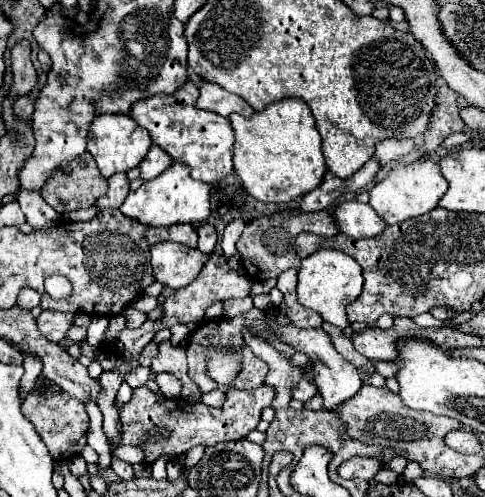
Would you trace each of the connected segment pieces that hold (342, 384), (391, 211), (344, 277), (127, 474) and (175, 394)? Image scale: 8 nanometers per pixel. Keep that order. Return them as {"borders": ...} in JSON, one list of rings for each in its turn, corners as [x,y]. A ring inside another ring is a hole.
{"borders":[[[[293,324],[291,326],[283,326],[283,328],[277,328],[277,334],[283,342],[295,346],[295,350],[299,352],[305,352],[309,356],[309,360],[313,362],[313,374],[315,374],[315,384],[323,396],[323,408],[325,410],[337,410],[337,406],[341,406],[343,402],[351,400],[359,388],[361,388],[361,376],[357,372],[357,368],[349,362],[345,362],[337,350],[333,348],[331,340],[329,340],[329,334],[321,328],[315,328],[315,330],[303,330],[303,328],[295,328]]],[[[419,158],[411,164],[399,164],[387,172],[387,176],[371,188],[369,204],[387,224],[401,224],[409,218],[423,216],[437,206],[441,196],[447,192],[449,182],[441,174],[441,168],[431,158]]],[[[319,250],[301,262],[297,282],[297,302],[303,304],[305,308],[319,312],[325,322],[331,322],[337,328],[345,330],[349,326],[345,308],[361,294],[361,288],[363,288],[363,272],[355,258],[339,250]]],[[[113,456],[113,462],[111,462],[111,470],[113,470],[117,476],[121,476],[123,480],[129,480],[129,478],[133,478],[133,468],[131,468],[127,462],[119,460],[117,456]]],[[[157,374],[155,380],[157,380],[157,384],[159,384],[165,398],[179,398],[181,384],[173,374]]]]}

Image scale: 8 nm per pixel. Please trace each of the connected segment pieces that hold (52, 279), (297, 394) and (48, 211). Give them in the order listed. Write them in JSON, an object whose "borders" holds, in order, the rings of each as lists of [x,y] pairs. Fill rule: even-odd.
{"borders":[[[[53,274],[49,276],[49,280],[45,280],[45,292],[57,300],[67,298],[71,294],[71,282],[61,274]]],[[[301,380],[295,388],[293,388],[293,398],[295,400],[301,400],[301,402],[307,402],[309,398],[313,398],[317,394],[317,388],[311,384],[311,382],[307,382],[307,380]]],[[[21,190],[17,194],[17,202],[21,204],[21,210],[27,216],[27,222],[33,226],[33,230],[41,230],[45,226],[53,226],[61,216],[55,212],[41,196],[39,190]]]]}

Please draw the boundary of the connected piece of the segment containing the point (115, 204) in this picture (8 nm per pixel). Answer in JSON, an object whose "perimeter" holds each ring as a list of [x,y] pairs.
{"perimeter":[[[119,172],[119,174],[113,174],[109,178],[109,192],[105,196],[101,196],[101,200],[97,200],[95,206],[99,206],[101,210],[107,210],[107,208],[119,208],[123,204],[123,200],[127,198],[129,194],[129,178],[125,172]]]}

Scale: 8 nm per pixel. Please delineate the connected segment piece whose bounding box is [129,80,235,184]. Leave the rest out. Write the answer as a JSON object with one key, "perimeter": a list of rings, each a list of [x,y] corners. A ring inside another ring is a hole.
{"perimeter":[[[187,80],[175,94],[155,94],[133,102],[129,116],[149,132],[151,140],[161,146],[173,160],[189,166],[191,176],[209,184],[219,184],[233,174],[235,134],[225,116],[195,108],[199,88]]]}

